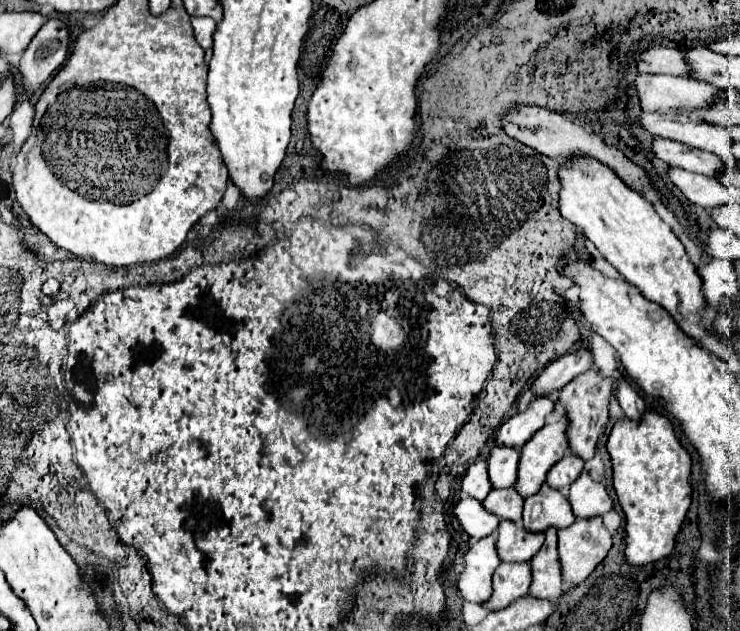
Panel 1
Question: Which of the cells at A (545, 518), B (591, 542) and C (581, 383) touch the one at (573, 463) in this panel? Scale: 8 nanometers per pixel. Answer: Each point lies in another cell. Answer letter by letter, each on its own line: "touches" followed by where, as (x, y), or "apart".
A: touches (555, 487)
B: apart
C: touches (577, 455)

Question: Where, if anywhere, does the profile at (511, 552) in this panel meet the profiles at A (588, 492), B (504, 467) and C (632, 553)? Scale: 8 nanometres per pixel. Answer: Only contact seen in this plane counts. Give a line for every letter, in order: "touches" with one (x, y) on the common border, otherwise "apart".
A: apart
B: apart
C: apart

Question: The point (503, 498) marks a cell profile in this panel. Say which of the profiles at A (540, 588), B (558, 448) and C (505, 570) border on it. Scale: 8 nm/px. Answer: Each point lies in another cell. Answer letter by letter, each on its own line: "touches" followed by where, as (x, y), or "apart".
A: apart
B: touches (518, 492)
C: apart

